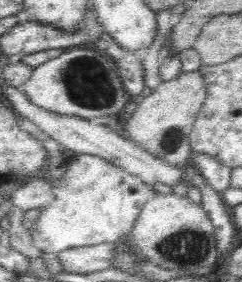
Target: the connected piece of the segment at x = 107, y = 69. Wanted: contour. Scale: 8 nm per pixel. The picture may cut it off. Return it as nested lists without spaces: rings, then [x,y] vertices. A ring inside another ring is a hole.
[[[70,48],[32,70],[31,77],[21,89],[34,106],[88,121],[97,121],[101,116],[118,116],[126,102],[130,101],[119,77],[117,64],[96,50]]]

